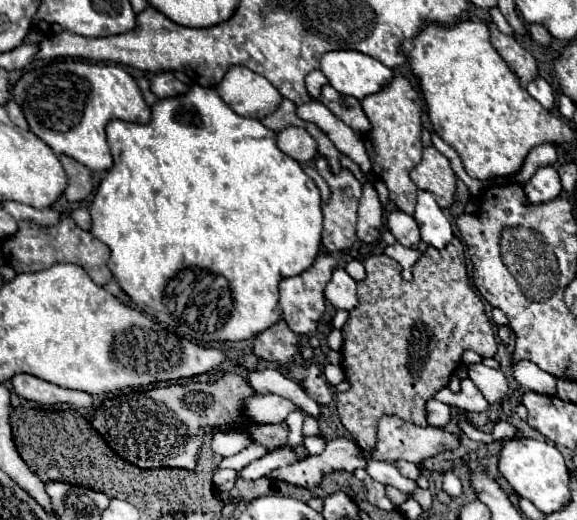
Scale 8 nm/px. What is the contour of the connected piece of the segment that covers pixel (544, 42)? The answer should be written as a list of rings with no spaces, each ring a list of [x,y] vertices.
[[[530,25],[530,37],[540,45],[540,47],[550,47],[552,35],[542,27],[542,25]]]

